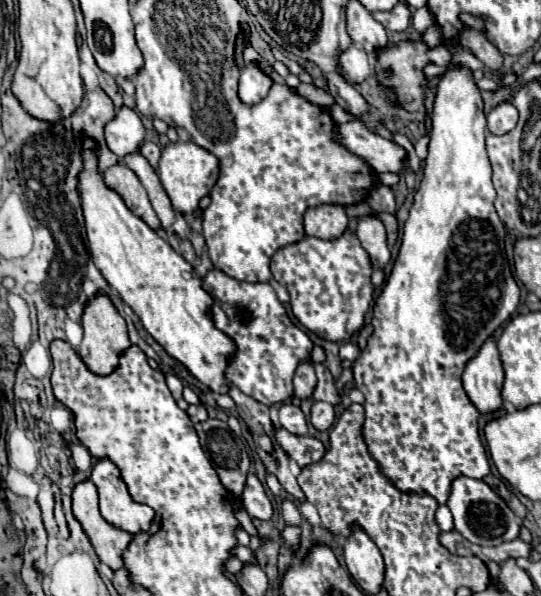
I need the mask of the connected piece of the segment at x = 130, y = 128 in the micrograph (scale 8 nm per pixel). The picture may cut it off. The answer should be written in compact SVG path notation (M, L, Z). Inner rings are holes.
M120 107L116 117L104 127L104 139L112 153L120 159L140 147L144 141L144 125L130 107Z

